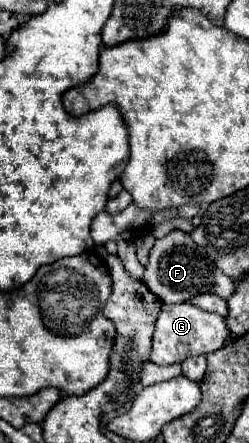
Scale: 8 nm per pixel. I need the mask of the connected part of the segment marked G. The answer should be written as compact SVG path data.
M189 302L163 304L157 324L155 324L149 360L155 364L181 364L189 356L211 354L211 352L223 348L227 338L229 338L229 330L227 330L223 316L209 314Z

